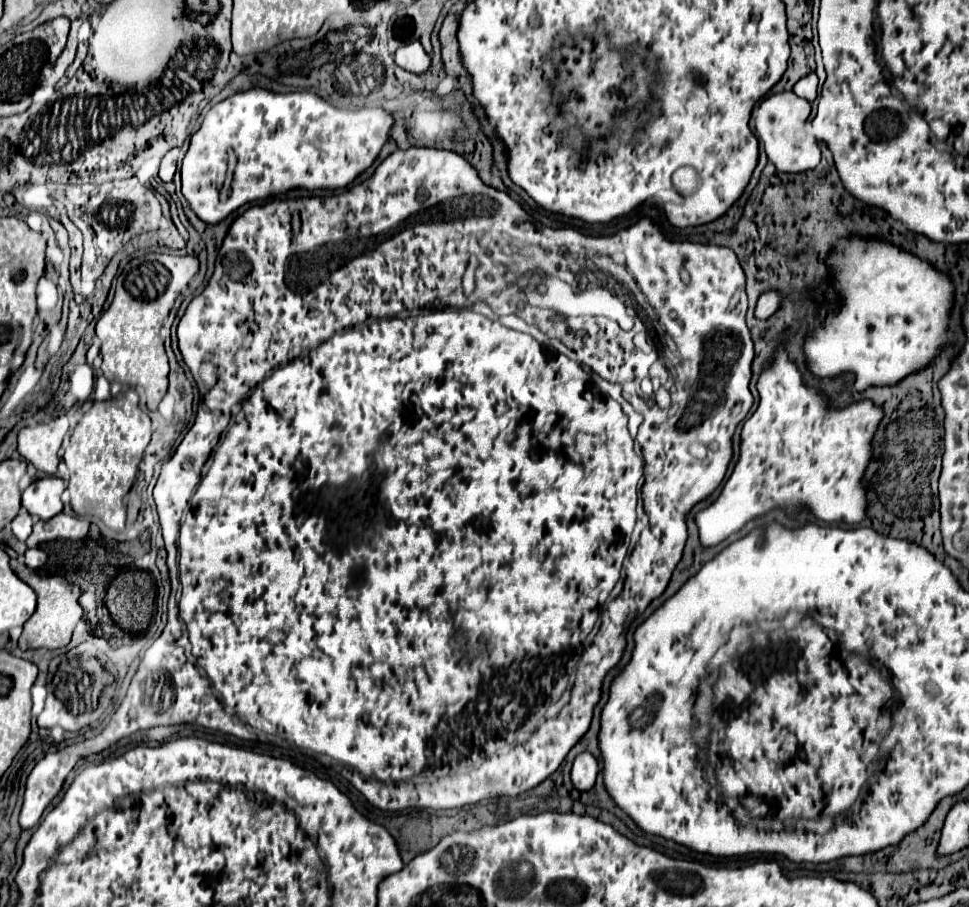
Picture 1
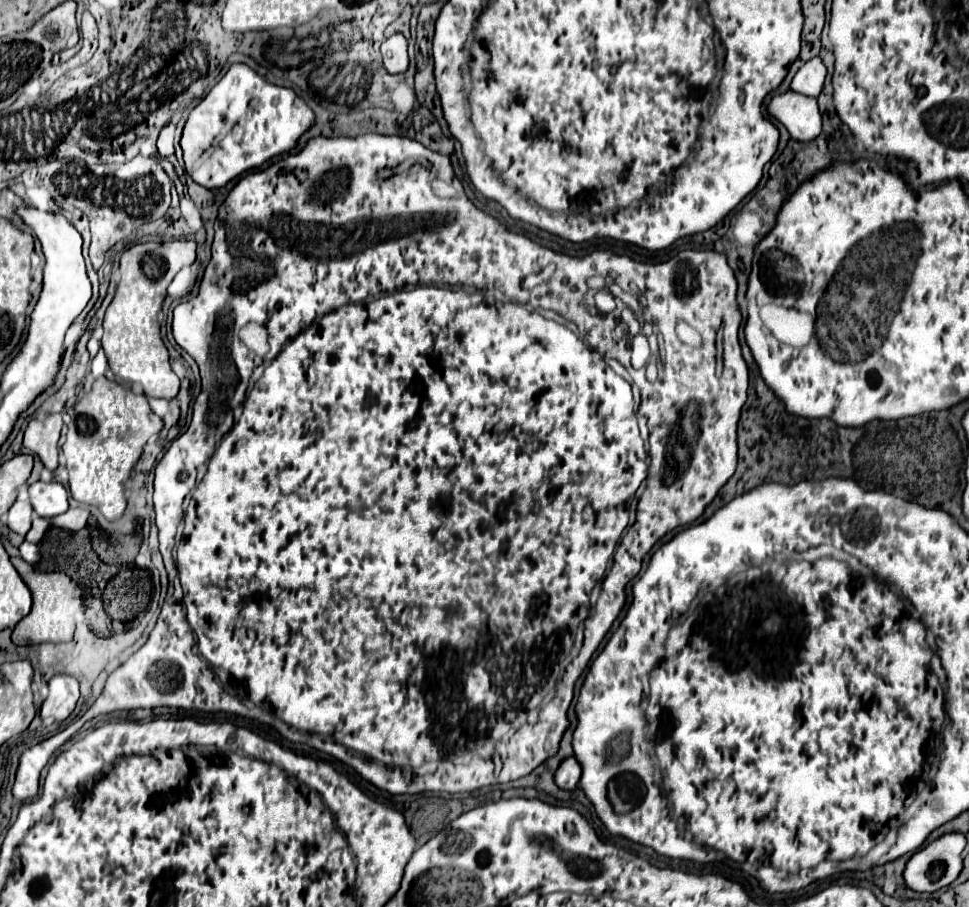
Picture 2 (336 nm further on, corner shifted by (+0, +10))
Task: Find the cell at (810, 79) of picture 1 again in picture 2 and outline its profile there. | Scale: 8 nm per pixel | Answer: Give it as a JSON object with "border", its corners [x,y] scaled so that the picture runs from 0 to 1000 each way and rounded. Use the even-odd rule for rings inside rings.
{"border":[[[839,63],[833,67],[822,83],[816,89],[816,100],[833,105],[833,107],[845,107],[851,89],[851,72],[847,69],[847,63]]]}

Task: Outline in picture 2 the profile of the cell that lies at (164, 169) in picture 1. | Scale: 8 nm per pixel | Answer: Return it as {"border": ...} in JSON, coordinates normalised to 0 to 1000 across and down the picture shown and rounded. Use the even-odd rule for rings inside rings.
{"border":[[[173,137],[164,148],[162,153],[162,164],[166,173],[173,173],[180,170],[180,148],[182,140]]]}

